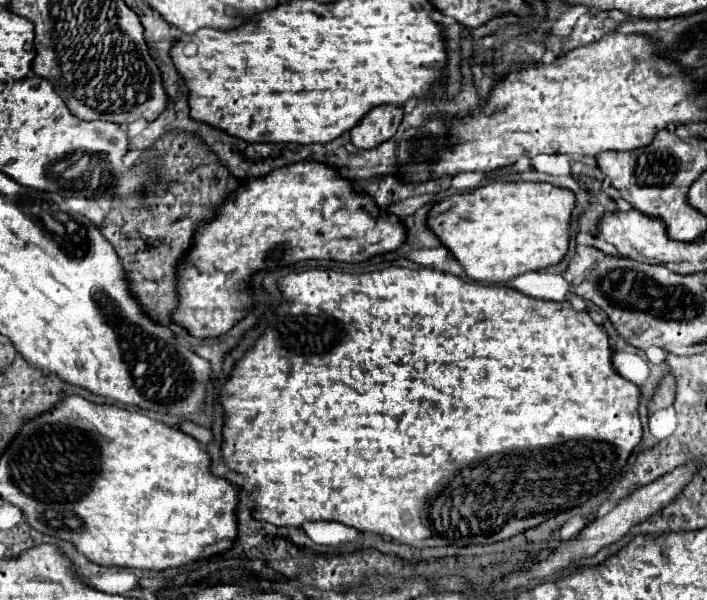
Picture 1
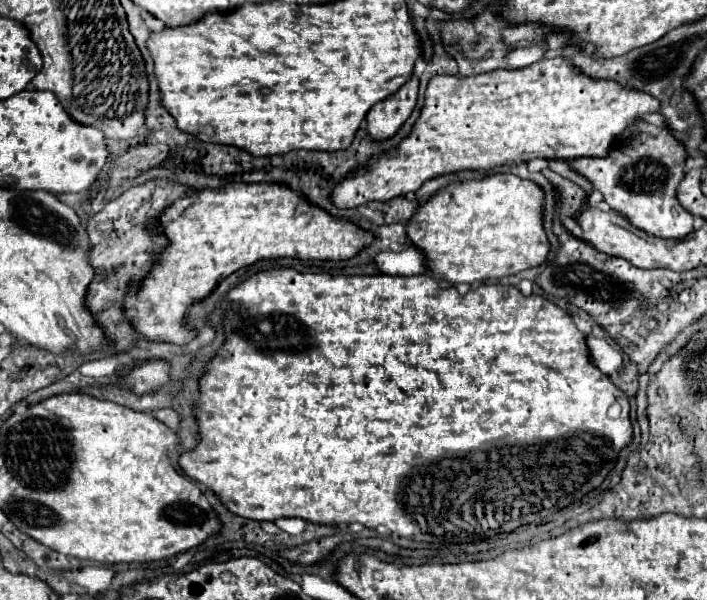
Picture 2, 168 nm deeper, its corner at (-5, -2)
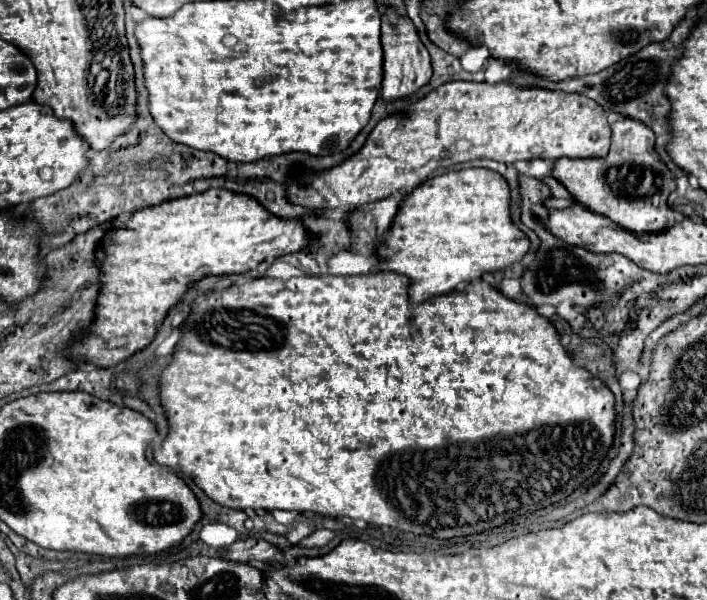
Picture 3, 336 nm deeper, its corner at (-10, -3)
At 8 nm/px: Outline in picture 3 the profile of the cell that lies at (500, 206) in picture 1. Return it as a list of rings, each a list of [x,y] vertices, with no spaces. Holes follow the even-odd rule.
[[[466,168],[428,178],[400,204],[386,240],[378,246],[380,268],[410,278],[410,300],[424,302],[480,280],[486,272],[500,272],[520,262],[528,250],[528,236],[510,218],[510,186],[504,176],[488,168]]]

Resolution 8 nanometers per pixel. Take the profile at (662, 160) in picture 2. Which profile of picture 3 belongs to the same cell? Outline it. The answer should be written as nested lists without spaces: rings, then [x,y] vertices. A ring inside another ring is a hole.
[[[624,118],[612,122],[612,146],[606,158],[562,158],[556,162],[554,178],[558,178],[580,204],[608,216],[634,234],[668,230],[676,224],[676,212],[666,202],[676,188],[676,180],[654,150],[654,142],[654,132],[640,120]]]

